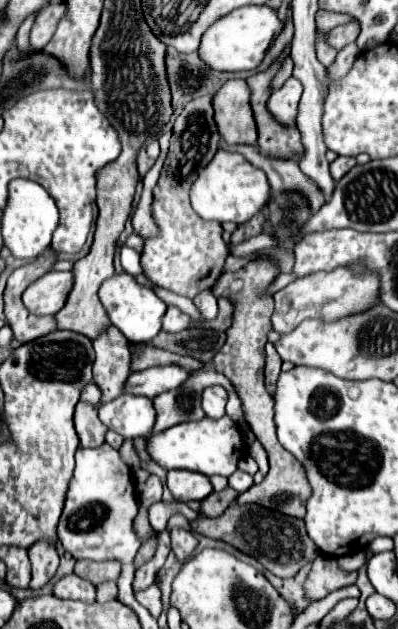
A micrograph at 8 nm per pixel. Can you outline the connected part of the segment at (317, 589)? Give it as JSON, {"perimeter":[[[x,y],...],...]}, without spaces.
{"perimeter":[[[318,554],[304,582],[304,598],[312,604],[326,598],[330,592],[356,582],[356,572],[342,572],[334,556]]]}

